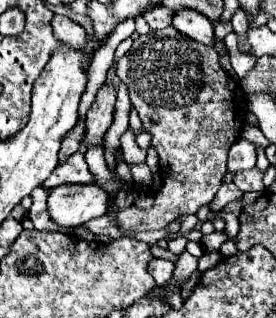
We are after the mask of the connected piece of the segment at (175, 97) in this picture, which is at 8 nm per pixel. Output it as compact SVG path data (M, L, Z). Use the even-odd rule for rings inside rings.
M173 27L139 35L115 69L129 89L143 127L153 135L151 145L157 149L163 173L163 187L153 207L145 211L135 211L135 205L118 208L117 221L125 231L165 229L175 217L197 213L215 197L227 173L229 147L245 125L245 97L237 81L221 67L215 47L187 39Z

